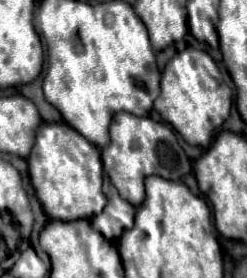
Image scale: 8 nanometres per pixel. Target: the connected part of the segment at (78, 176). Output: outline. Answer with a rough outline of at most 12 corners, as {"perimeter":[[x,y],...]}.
{"perimeter":[[66,122],[42,124],[28,158],[52,220],[106,206],[100,150]]}

